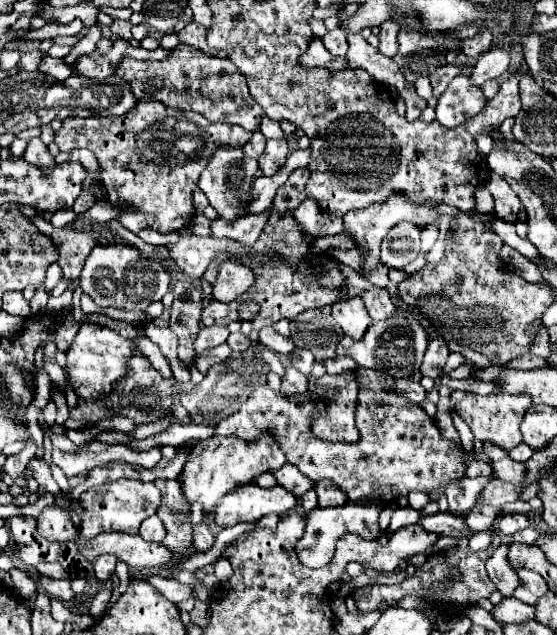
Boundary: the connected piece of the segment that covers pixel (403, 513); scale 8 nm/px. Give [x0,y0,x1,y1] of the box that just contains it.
[386,506,422,537]

